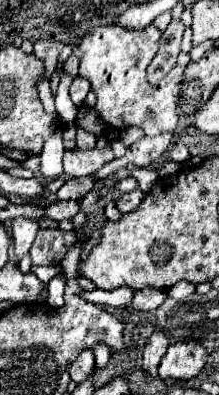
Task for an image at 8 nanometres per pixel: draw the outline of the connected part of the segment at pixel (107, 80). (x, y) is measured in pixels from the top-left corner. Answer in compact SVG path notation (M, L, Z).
M147 25L141 31L123 29L123 27L97 27L85 35L77 47L81 63L79 77L91 83L91 91L97 95L95 111L105 121L107 127L127 129L139 127L147 137L173 131L177 127L177 95L179 83L183 77L183 67L175 67L159 85L149 85L145 79L145 69L157 53L161 33L157 27Z

